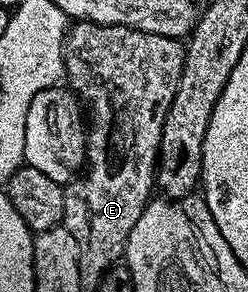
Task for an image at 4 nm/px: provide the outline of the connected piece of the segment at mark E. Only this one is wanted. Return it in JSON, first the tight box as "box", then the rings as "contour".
{"box":[63,19,185,266],"contour":[[[84,19],[74,25],[77,26],[74,29],[72,26],[65,38],[64,76],[67,81],[69,77],[68,88],[80,98],[87,110],[84,160],[87,168],[79,179],[68,186],[63,227],[71,236],[79,239],[79,261],[82,266],[113,265],[122,260],[131,227],[139,223],[139,215],[143,215],[151,197],[149,192],[155,189],[157,152],[161,150],[163,123],[183,75],[185,45],[175,37],[151,35],[122,25],[96,25]]]}

